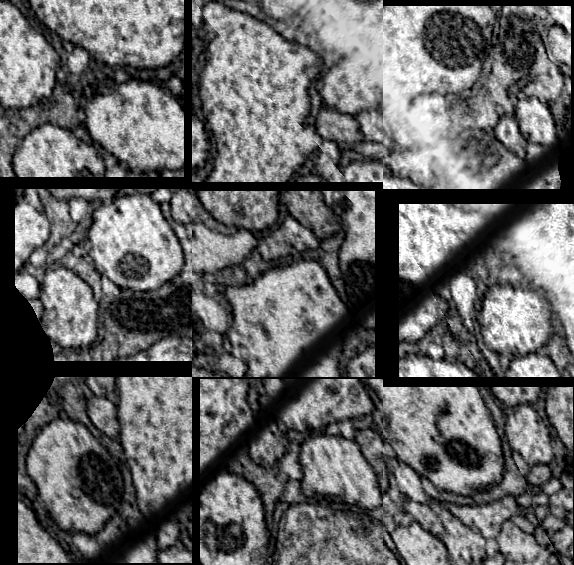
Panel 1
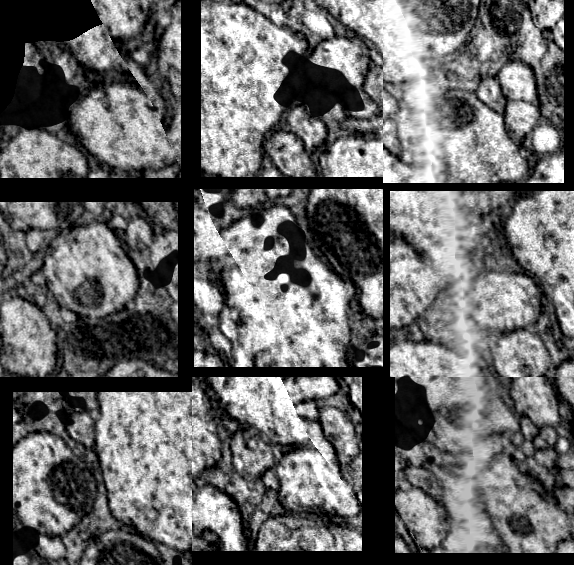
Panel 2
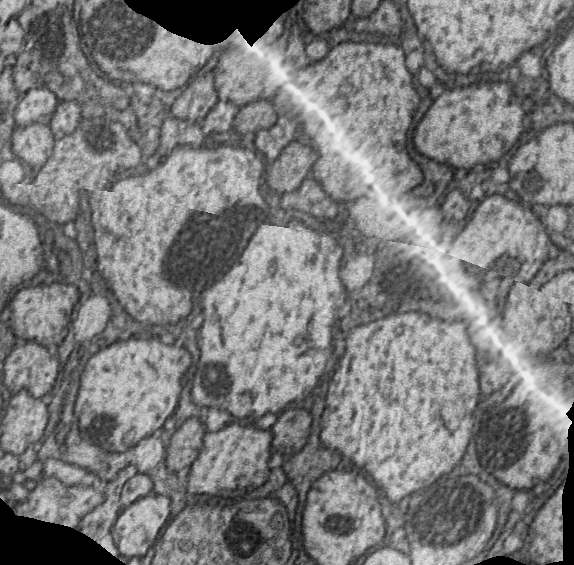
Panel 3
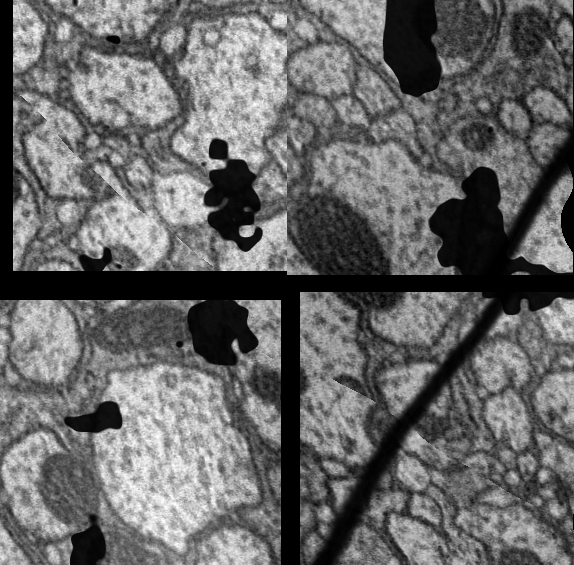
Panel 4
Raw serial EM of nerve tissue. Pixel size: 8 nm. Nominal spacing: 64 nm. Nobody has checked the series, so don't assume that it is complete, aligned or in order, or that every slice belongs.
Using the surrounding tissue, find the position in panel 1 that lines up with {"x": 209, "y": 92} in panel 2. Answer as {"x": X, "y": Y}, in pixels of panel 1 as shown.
{"x": 232, "y": 132}

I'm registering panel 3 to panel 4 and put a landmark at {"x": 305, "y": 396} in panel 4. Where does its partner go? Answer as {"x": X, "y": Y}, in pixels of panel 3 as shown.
{"x": 288, "y": 354}

